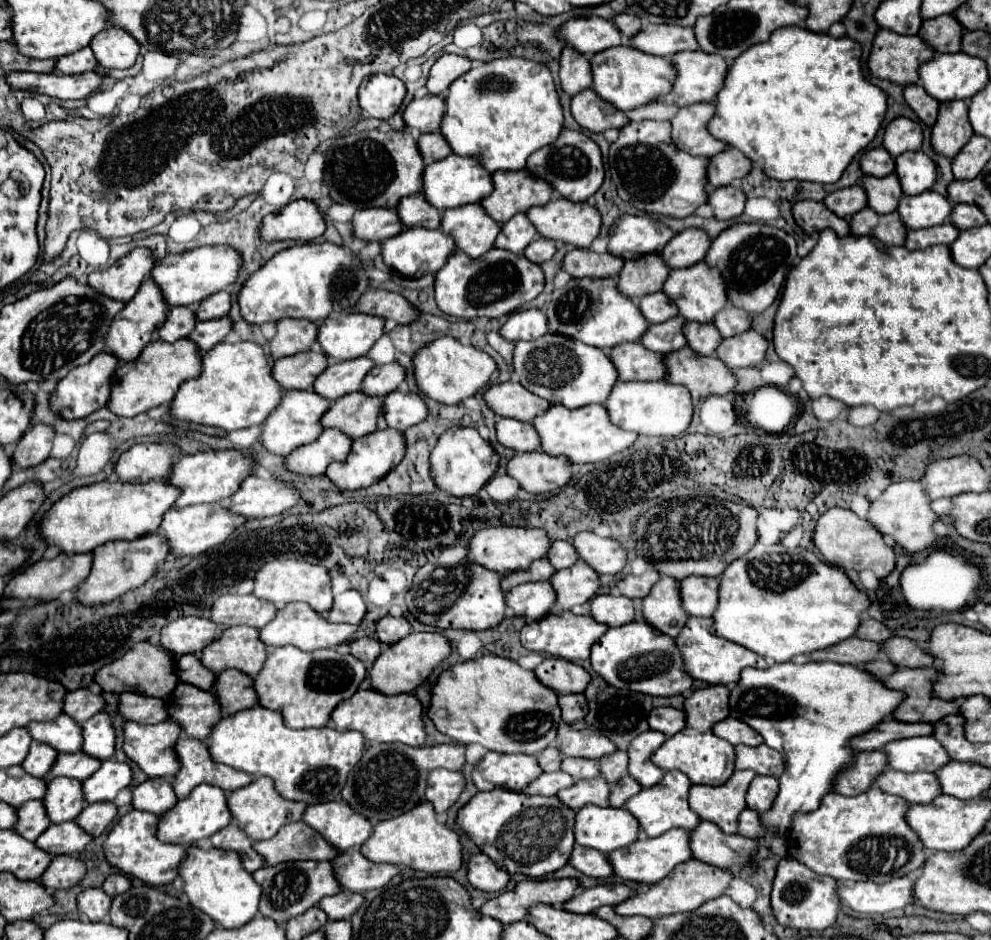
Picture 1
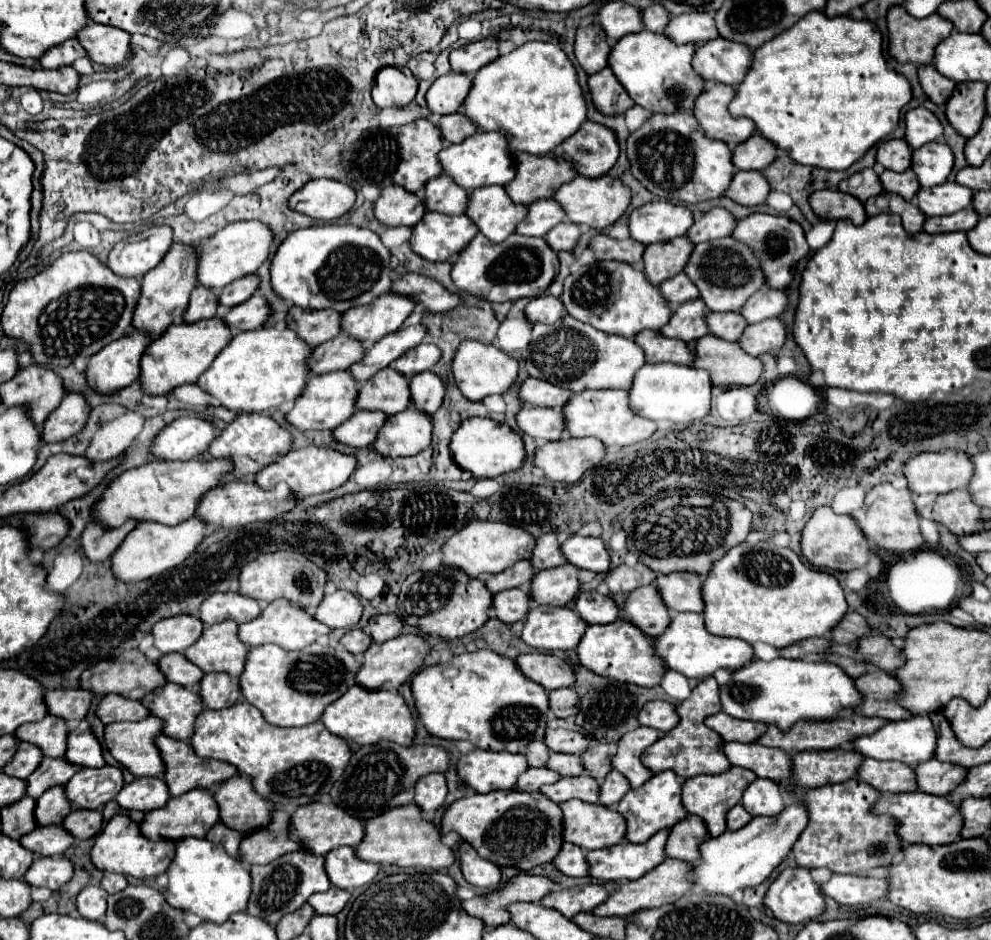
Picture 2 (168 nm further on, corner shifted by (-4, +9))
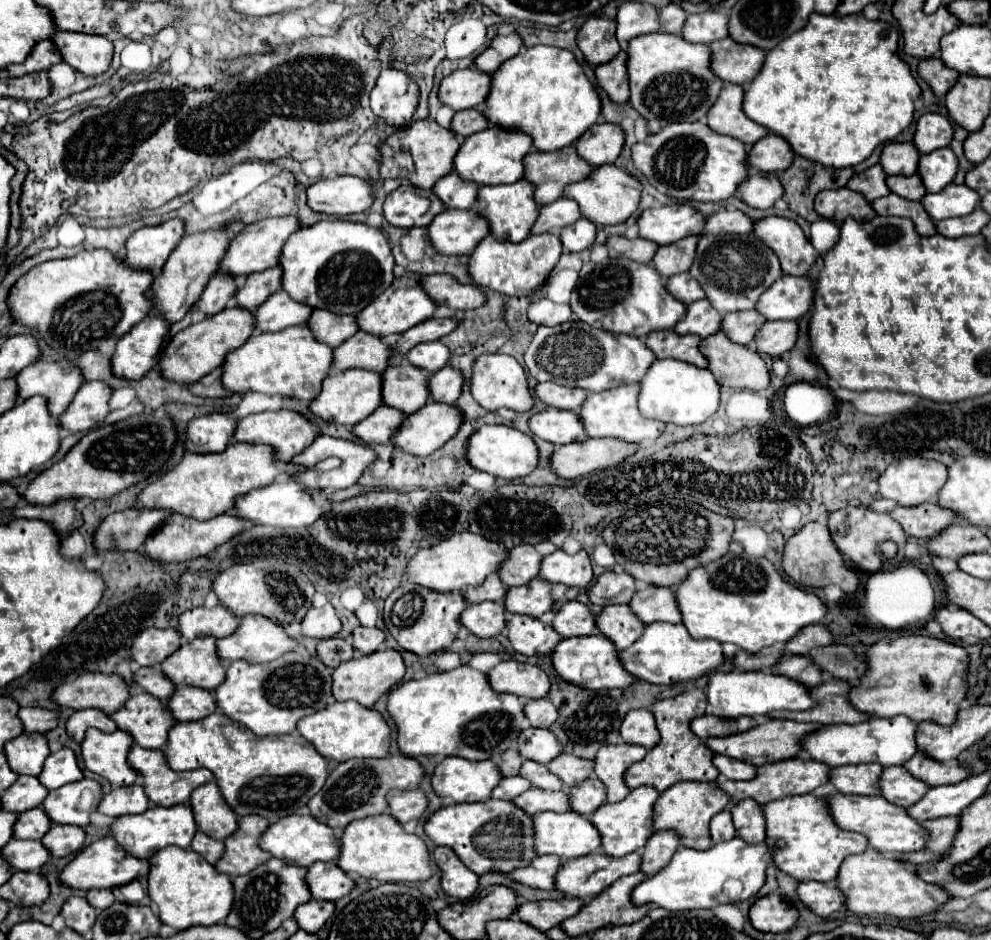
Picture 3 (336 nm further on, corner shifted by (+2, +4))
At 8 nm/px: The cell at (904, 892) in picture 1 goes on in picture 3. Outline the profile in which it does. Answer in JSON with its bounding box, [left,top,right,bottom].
[798,882,844,918]

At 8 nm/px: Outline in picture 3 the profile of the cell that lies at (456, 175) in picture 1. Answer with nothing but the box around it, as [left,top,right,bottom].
[454,128,532,186]

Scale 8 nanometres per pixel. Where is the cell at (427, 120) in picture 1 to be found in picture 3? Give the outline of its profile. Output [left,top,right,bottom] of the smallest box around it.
[440,68,492,110]

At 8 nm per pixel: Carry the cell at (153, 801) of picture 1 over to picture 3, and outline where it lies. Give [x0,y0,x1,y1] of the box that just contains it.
[98,784,148,818]

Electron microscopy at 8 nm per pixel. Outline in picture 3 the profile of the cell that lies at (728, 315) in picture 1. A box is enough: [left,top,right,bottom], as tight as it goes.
[756,276,816,320]

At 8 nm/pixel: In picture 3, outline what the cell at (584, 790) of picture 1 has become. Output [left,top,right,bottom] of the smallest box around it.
[512,788,570,816]

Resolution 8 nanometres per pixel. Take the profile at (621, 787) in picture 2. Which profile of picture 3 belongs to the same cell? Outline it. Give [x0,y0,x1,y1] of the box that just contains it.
[568,776,604,818]

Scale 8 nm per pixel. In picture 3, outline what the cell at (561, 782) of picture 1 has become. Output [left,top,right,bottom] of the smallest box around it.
[492,776,532,800]

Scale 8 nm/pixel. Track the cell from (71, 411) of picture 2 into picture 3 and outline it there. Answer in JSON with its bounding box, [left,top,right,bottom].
[60,380,114,434]

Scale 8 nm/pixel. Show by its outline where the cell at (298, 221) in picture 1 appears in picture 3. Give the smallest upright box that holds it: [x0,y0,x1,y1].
[308,176,374,216]

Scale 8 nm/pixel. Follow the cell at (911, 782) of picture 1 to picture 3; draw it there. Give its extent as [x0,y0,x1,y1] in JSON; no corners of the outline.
[828,764,882,794]

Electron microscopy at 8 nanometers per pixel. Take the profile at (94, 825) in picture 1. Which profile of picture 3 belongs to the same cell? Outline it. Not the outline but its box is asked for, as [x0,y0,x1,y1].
[42,826,84,858]

